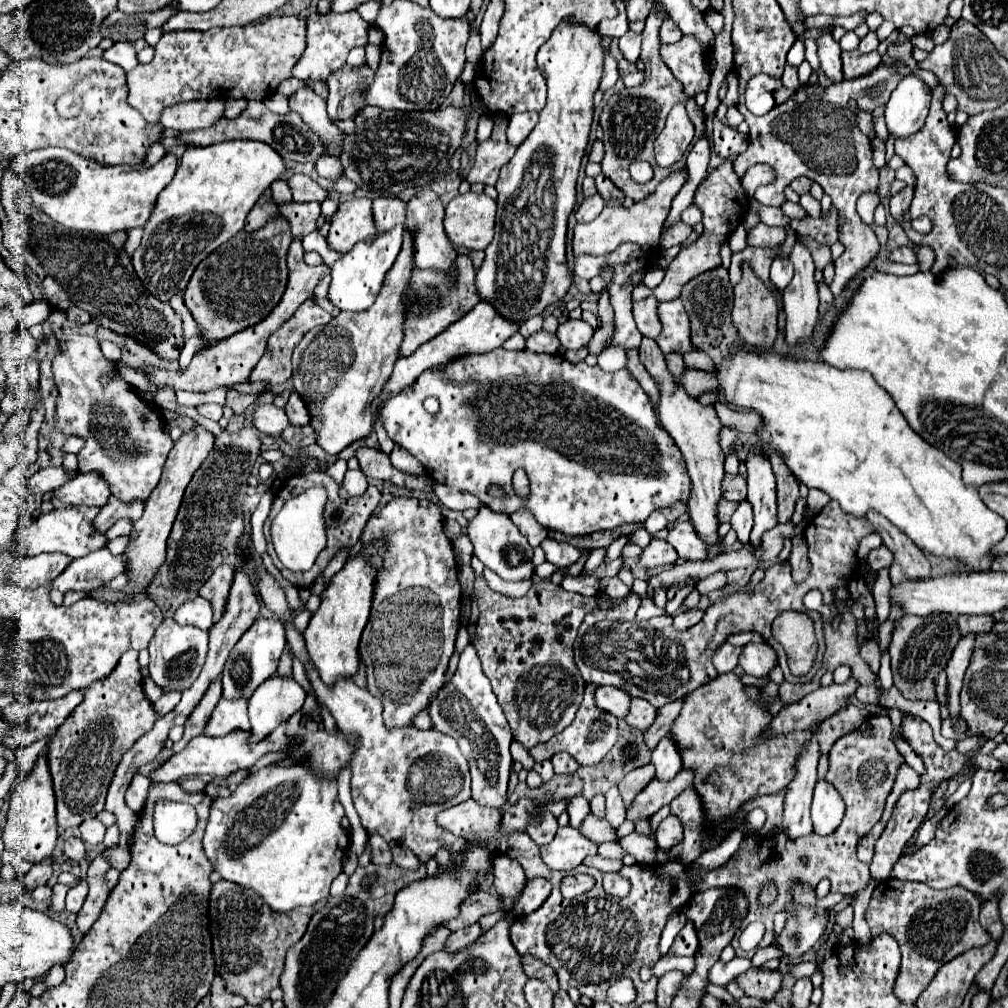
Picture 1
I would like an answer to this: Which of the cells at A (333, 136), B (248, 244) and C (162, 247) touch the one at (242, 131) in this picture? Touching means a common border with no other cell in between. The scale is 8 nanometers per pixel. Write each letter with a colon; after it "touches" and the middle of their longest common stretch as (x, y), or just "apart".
A: touches (312, 130)
B: apart
C: touches (248, 140)

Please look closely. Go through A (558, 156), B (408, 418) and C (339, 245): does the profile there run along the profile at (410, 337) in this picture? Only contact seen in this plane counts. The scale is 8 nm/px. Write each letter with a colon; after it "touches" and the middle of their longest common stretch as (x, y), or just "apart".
A: touches (475, 286)
B: apart
C: apart

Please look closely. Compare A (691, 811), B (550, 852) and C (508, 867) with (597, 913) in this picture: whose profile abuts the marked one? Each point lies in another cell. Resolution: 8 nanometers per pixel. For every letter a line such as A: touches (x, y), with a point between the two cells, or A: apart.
A: touches (680, 862)
B: touches (546, 864)
C: touches (515, 861)

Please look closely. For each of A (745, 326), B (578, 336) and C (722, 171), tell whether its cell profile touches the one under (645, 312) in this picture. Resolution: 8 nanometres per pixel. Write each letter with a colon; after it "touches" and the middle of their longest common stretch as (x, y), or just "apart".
A: apart
B: apart
C: touches (646, 297)

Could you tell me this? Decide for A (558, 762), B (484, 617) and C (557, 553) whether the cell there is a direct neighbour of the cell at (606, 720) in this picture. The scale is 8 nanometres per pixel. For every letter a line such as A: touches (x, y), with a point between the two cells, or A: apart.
A: touches (568, 754)
B: touches (567, 726)
C: apart

